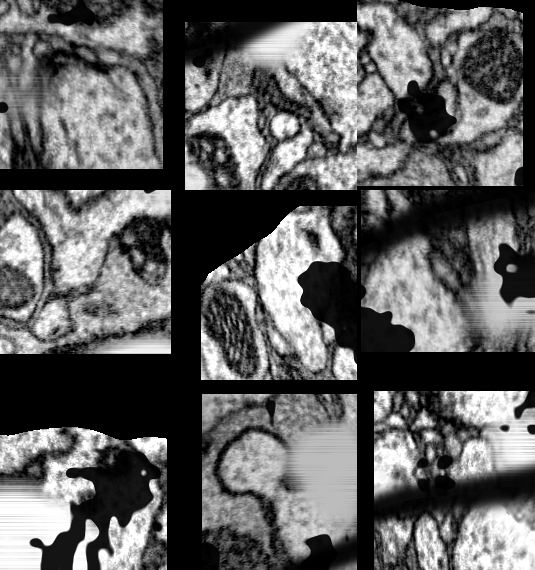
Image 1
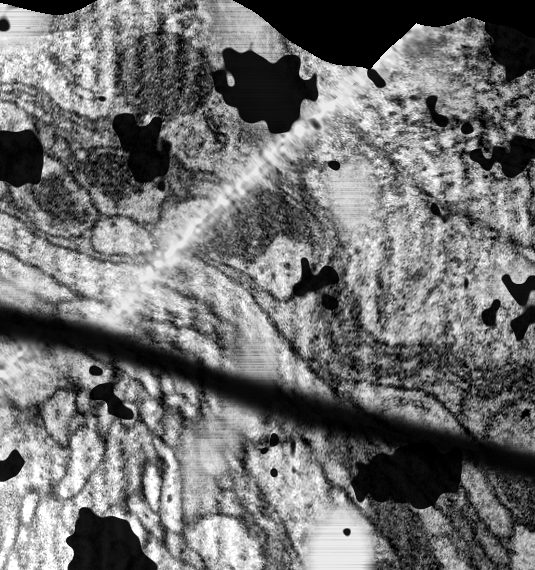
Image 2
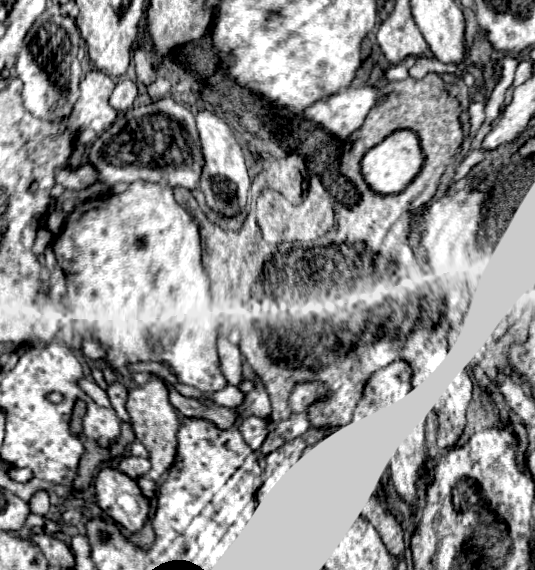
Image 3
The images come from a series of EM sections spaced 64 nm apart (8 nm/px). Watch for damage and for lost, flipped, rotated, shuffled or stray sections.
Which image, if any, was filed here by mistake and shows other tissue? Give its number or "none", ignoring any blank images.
2

